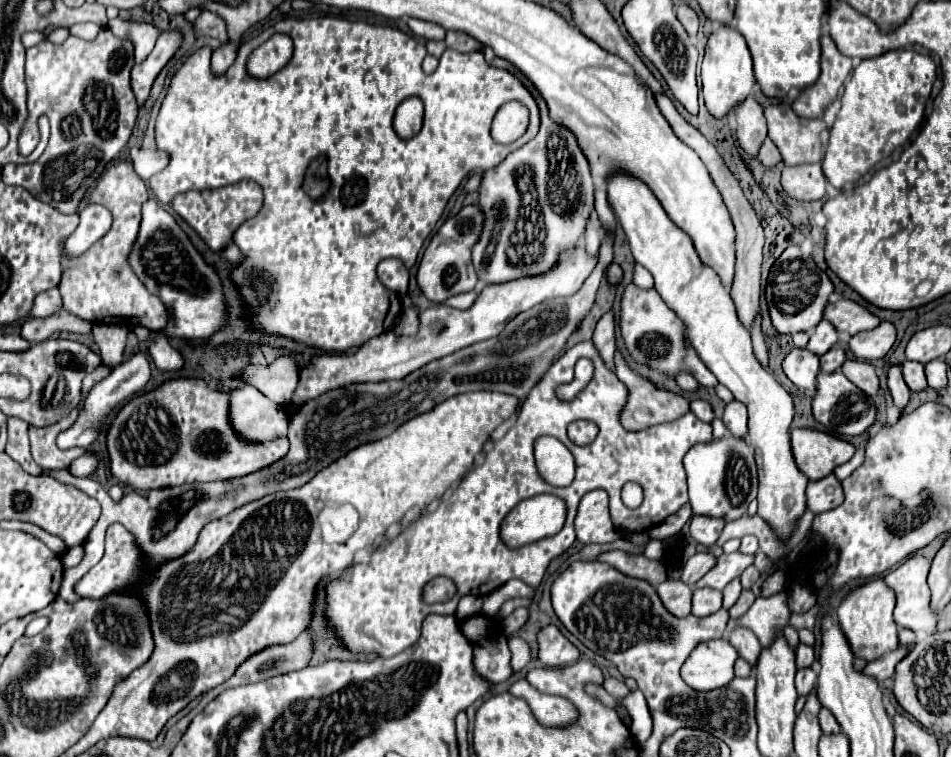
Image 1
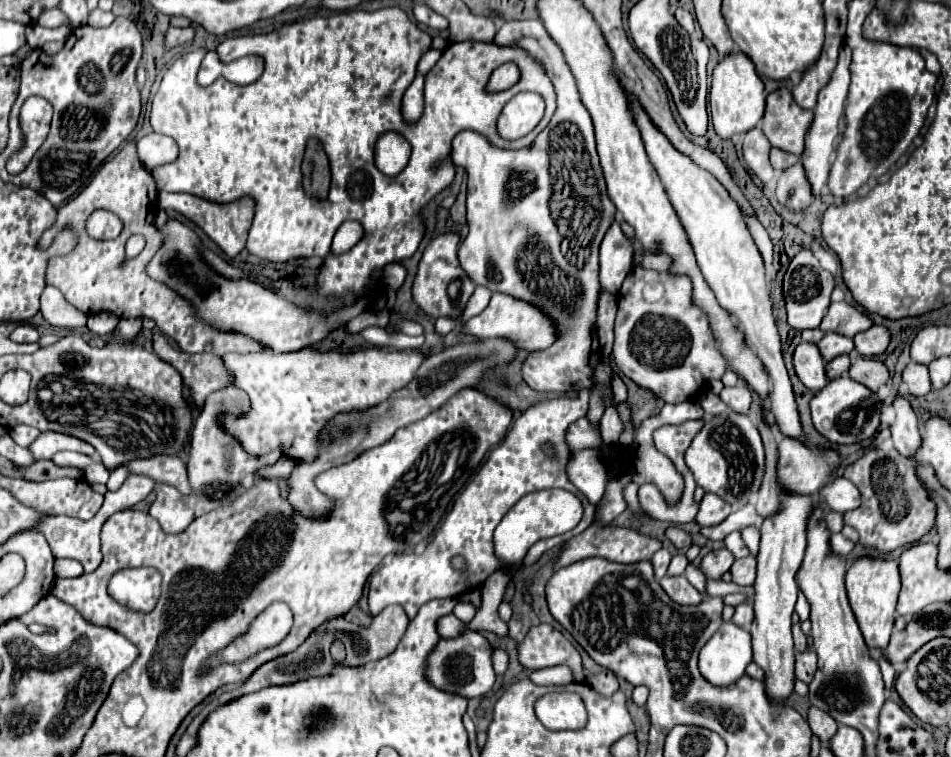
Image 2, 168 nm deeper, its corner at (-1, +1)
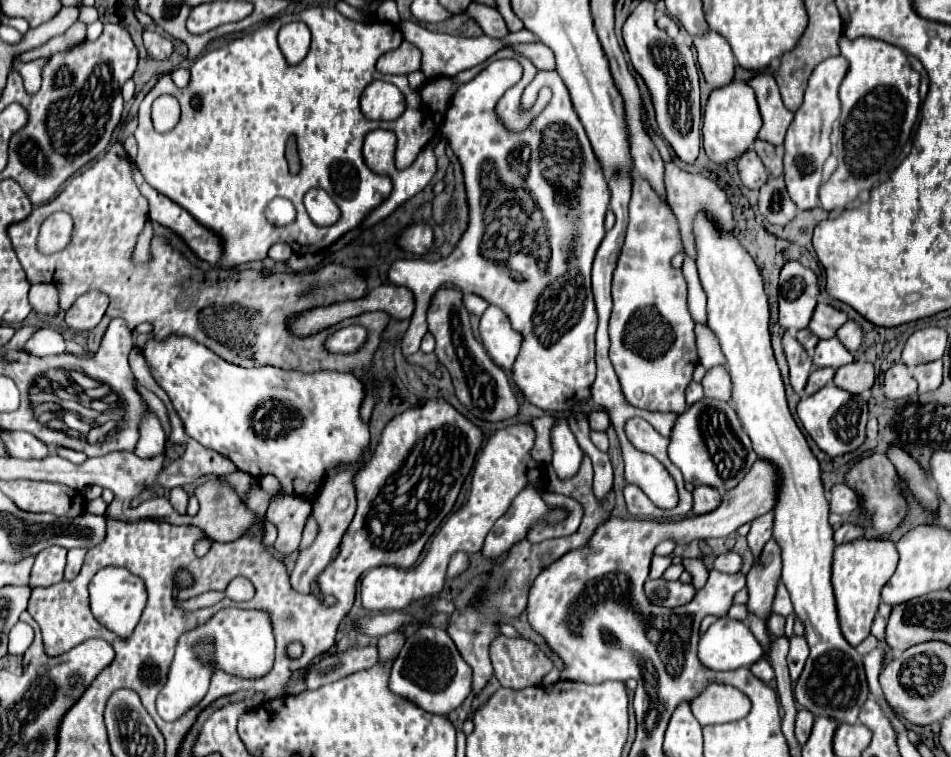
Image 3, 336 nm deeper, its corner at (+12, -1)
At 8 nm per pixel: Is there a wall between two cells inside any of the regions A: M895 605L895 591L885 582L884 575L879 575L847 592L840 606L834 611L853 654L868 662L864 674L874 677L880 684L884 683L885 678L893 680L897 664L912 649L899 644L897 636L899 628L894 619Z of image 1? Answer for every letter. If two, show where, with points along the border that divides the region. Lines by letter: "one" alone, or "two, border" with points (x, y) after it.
A: two, border (899, 645), (883, 653), (868, 662)

